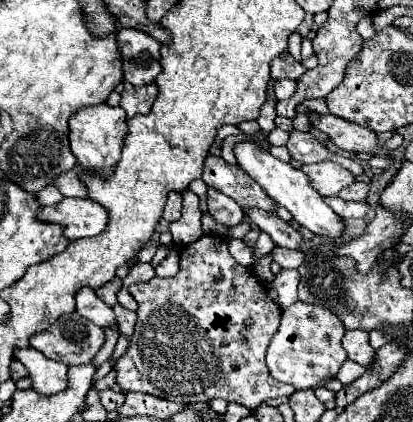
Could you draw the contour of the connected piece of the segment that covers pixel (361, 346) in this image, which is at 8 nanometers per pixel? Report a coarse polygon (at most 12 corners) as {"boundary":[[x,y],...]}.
{"boundary":[[347,330],[343,348],[349,360],[369,368],[375,348],[369,334]]}

